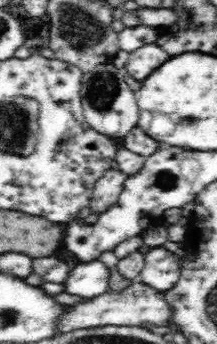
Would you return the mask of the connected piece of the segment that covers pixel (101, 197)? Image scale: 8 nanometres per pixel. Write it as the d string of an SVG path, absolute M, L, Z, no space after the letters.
M106 170L94 186L90 208L93 212L105 212L118 201L121 195L127 174L121 170Z

